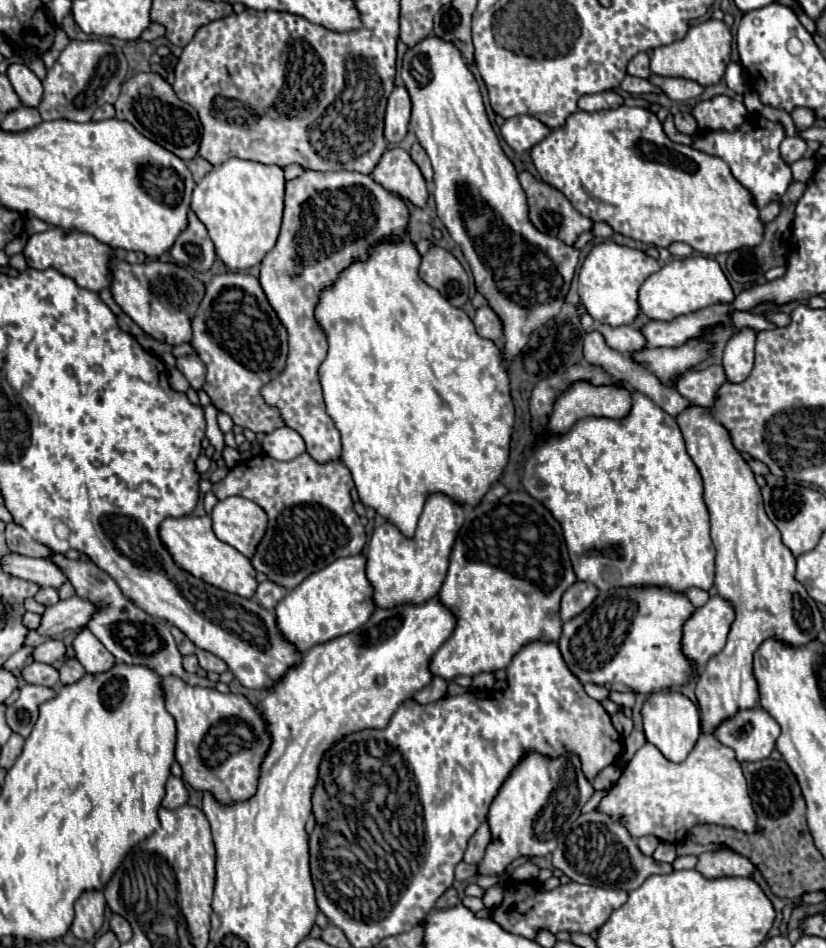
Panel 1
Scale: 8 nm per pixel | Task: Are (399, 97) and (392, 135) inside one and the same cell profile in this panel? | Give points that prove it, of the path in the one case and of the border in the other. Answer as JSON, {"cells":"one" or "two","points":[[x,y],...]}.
{"cells":"one","points":[[395,116]]}

